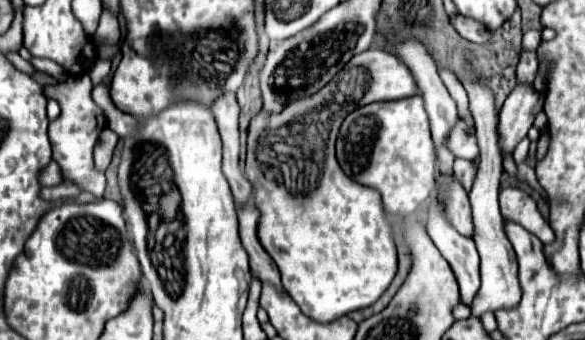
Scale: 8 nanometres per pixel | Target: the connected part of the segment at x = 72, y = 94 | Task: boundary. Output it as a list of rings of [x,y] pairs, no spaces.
[[[87,73],[70,75],[65,82],[56,86],[45,87],[46,97],[55,99],[61,109],[60,117],[56,121],[52,121],[48,127],[48,137],[52,143],[52,157],[62,167],[66,181],[72,179],[78,185],[82,185],[86,191],[90,191],[96,199],[102,199],[102,193],[106,187],[106,177],[104,177],[104,173],[98,173],[94,169],[92,151],[94,151],[94,145],[96,145],[96,141],[104,129],[106,115],[92,101],[92,88],[93,84]]]

